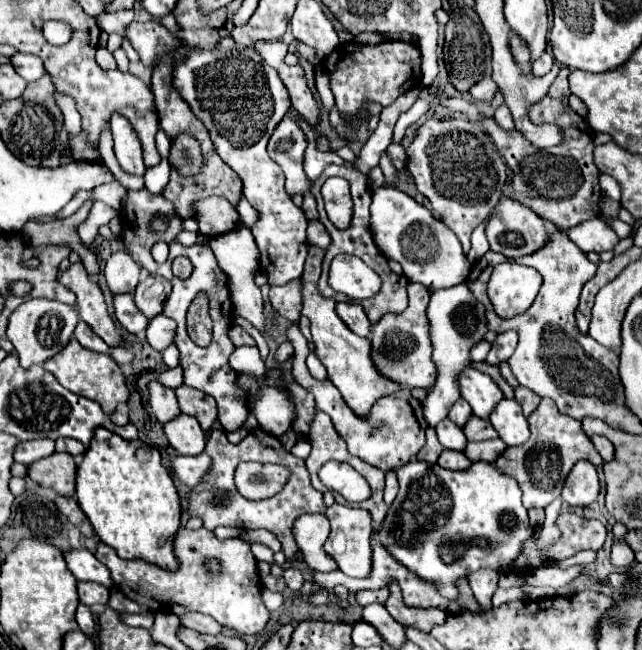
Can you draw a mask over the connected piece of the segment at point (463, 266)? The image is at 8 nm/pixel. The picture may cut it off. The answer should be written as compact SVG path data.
M380 186L372 192L372 206L370 206L370 230L372 230L372 238L378 244L378 248L392 260L402 264L404 276L410 282L418 282L424 286L432 286L432 288L452 288L460 282L468 280L470 274L470 262L462 252L462 246L456 238L456 234L438 218L432 216L432 212L418 204L414 198L410 198L406 192L398 190L398 188L386 188Z

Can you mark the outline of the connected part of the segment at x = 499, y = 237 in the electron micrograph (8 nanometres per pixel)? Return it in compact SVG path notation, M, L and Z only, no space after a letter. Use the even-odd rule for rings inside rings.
M504 198L504 200L500 200L492 218L486 224L486 236L488 236L488 242L490 242L490 250L500 252L510 260L518 260L522 256L534 254L536 250L540 250L540 246L548 244L550 232L546 228L546 222L542 218L538 218L528 206L520 204L518 200Z

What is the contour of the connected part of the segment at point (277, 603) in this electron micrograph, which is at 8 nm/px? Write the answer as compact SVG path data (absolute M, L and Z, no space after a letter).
M262 586L262 602L268 610L278 610L284 604L284 598L280 592L272 592L270 588Z

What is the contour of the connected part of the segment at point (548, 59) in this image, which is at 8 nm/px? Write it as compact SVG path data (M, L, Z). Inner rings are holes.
M546 51L532 64L531 74L534 76L543 76L553 67L554 61L552 56Z

